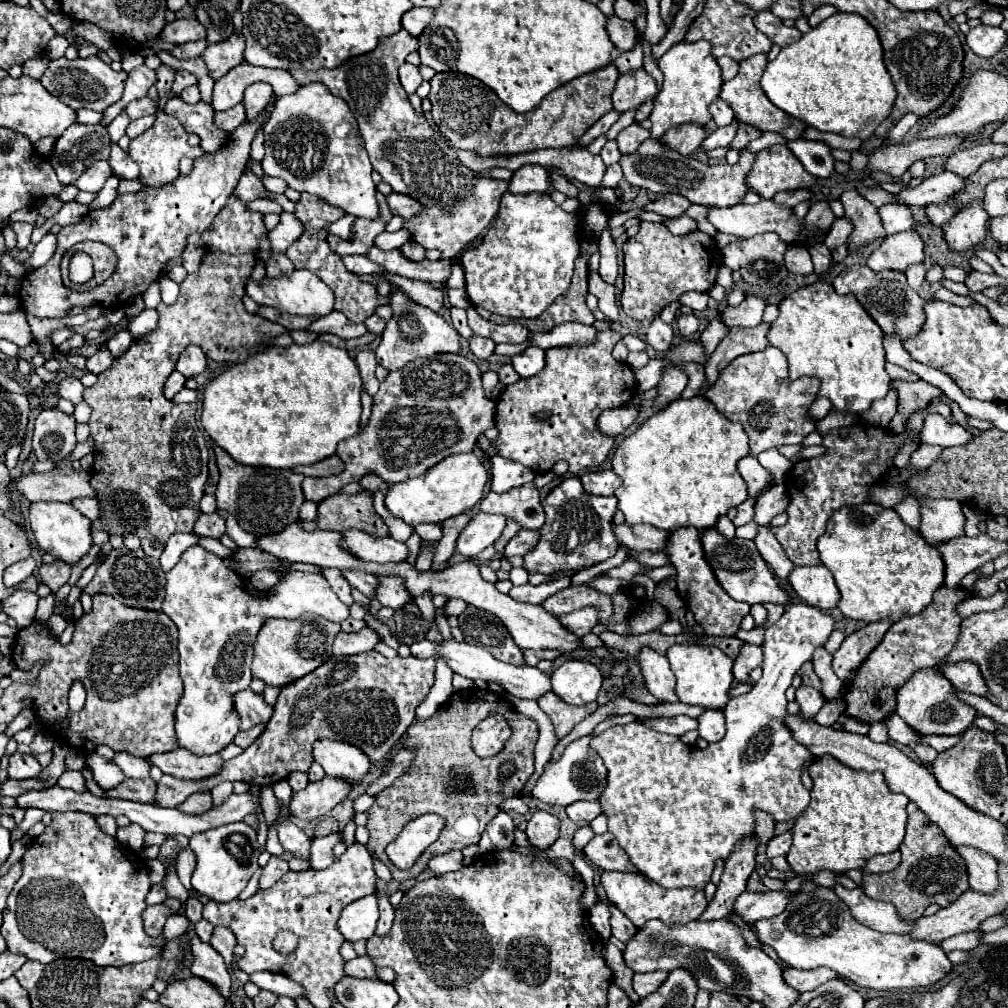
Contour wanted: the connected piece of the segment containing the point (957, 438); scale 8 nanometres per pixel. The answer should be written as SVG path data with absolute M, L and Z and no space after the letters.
M928 414L924 418L924 428L920 434L920 440L926 444L938 444L938 446L960 446L960 444L968 444L974 436L960 428L956 422L950 422L946 418L942 418L940 414Z

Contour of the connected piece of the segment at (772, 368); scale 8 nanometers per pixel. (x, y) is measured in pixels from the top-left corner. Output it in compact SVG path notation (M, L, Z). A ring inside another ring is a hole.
M768 346L766 350L732 360L704 396L722 416L744 426L744 432L750 438L750 454L756 456L762 450L782 444L802 444L802 440L816 430L816 422L810 418L808 408L816 400L818 390L820 380L790 380L786 358L778 348Z

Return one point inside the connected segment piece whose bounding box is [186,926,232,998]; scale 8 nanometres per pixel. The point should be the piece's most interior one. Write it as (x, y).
(208, 964)

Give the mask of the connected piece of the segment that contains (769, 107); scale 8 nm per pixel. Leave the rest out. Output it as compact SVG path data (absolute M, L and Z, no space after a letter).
M756 54L756 56L750 56L748 60L740 62L738 74L732 80L722 84L720 98L726 100L732 106L732 110L734 110L738 120L742 120L742 122L746 122L746 124L750 124L750 126L754 126L754 128L758 128L762 132L776 132L776 134L780 134L786 140L798 140L798 138L802 138L802 134L806 130L806 124L796 120L796 118L792 118L792 116L788 116L780 108L776 108L764 96L764 90L760 88L760 76L762 76L766 64L768 64L768 58L764 54Z

